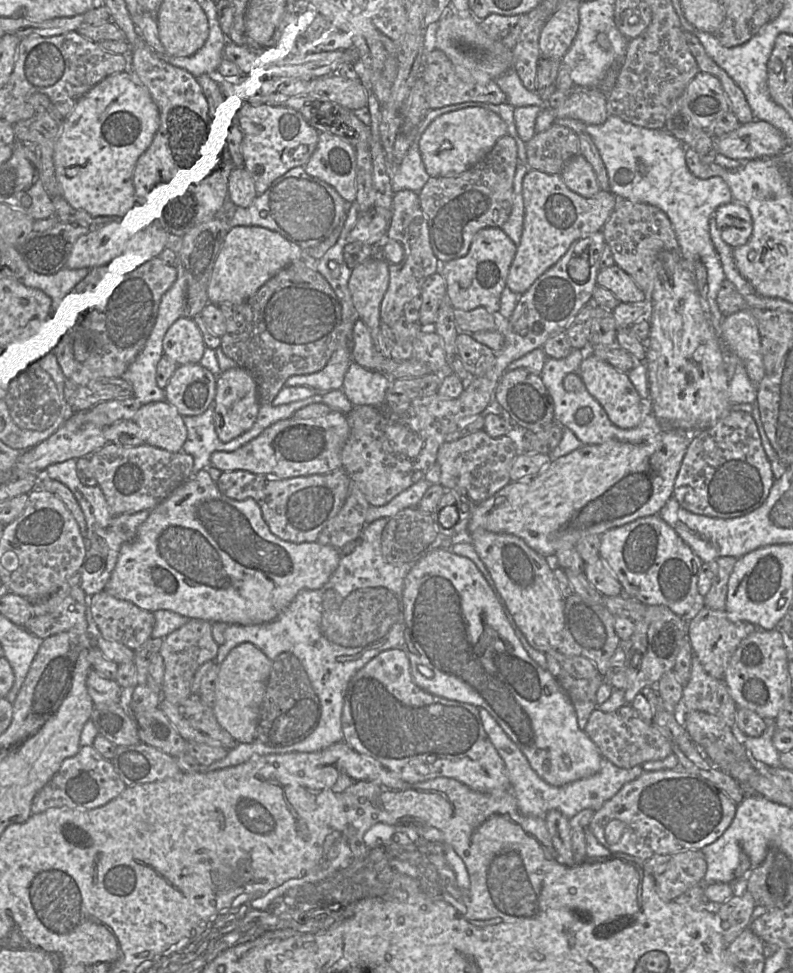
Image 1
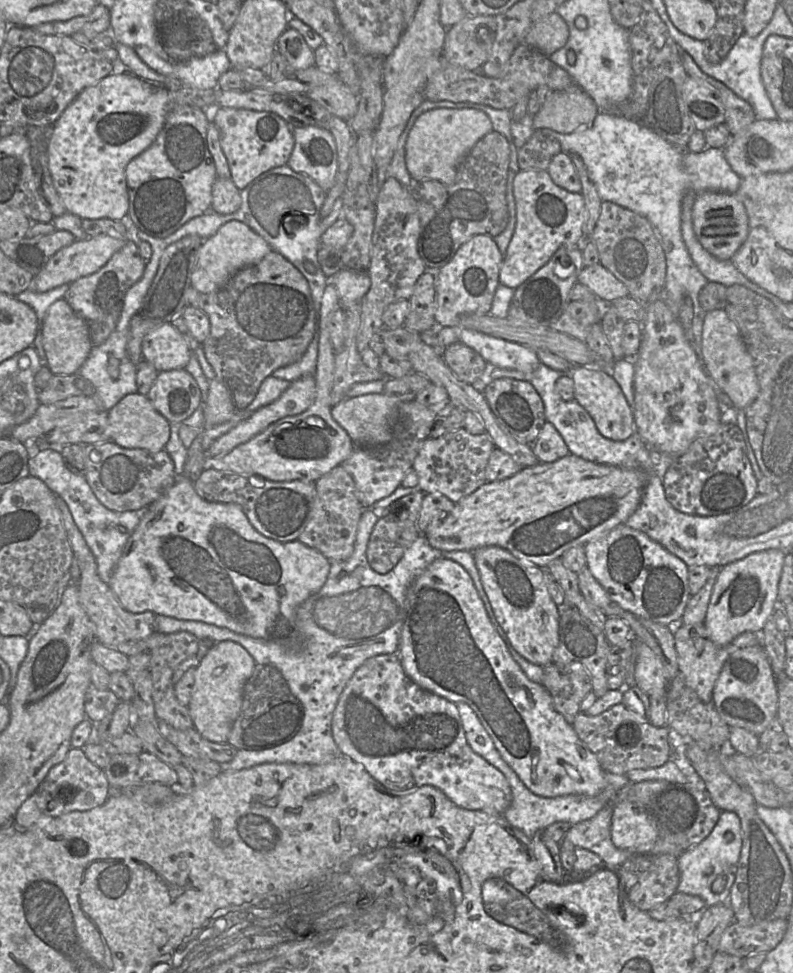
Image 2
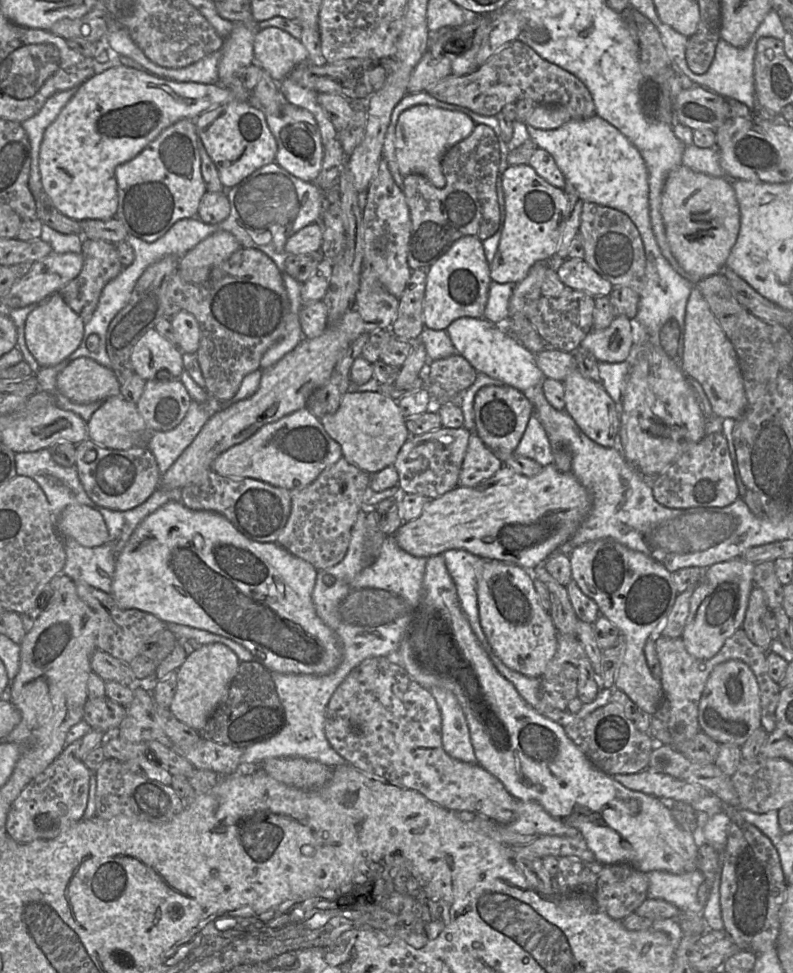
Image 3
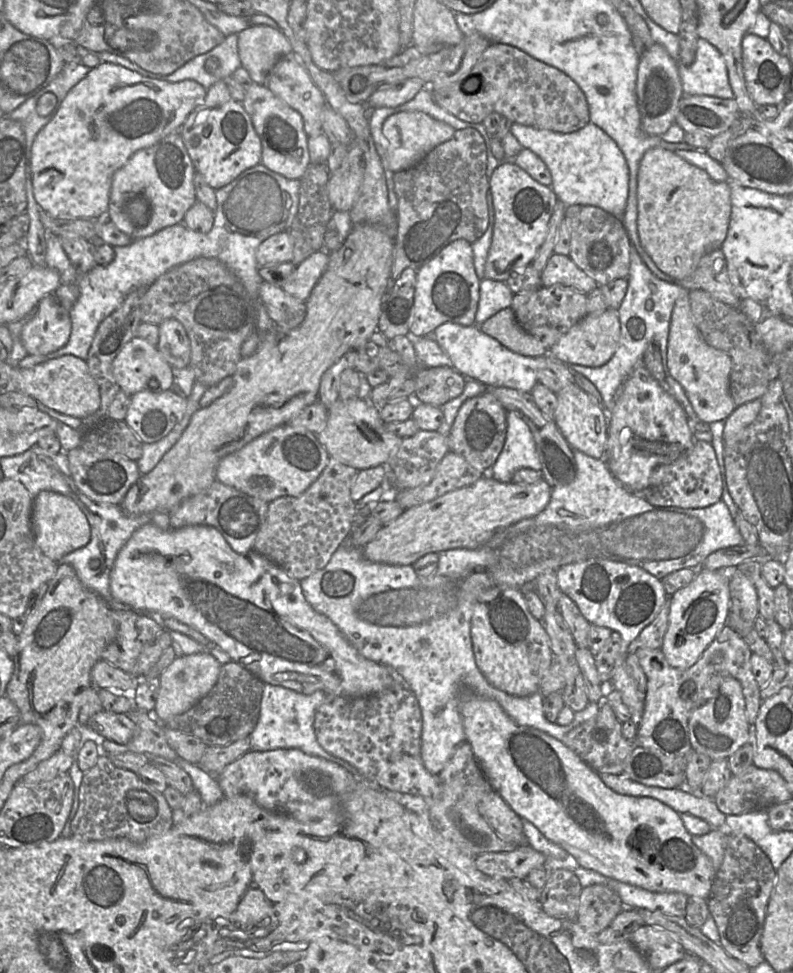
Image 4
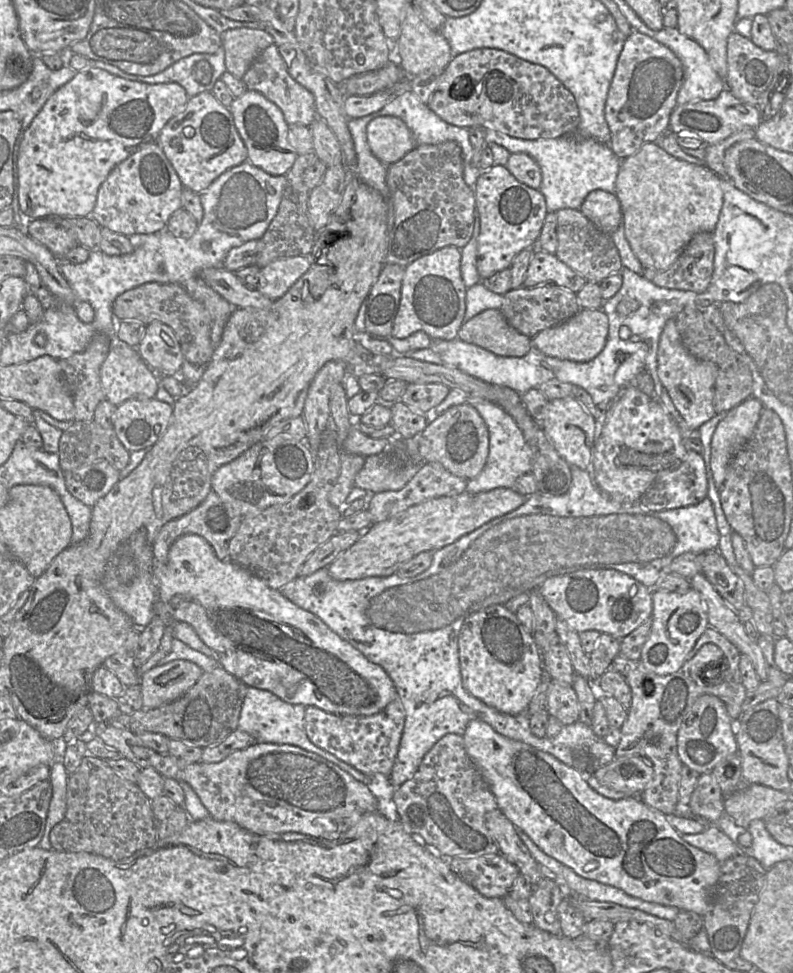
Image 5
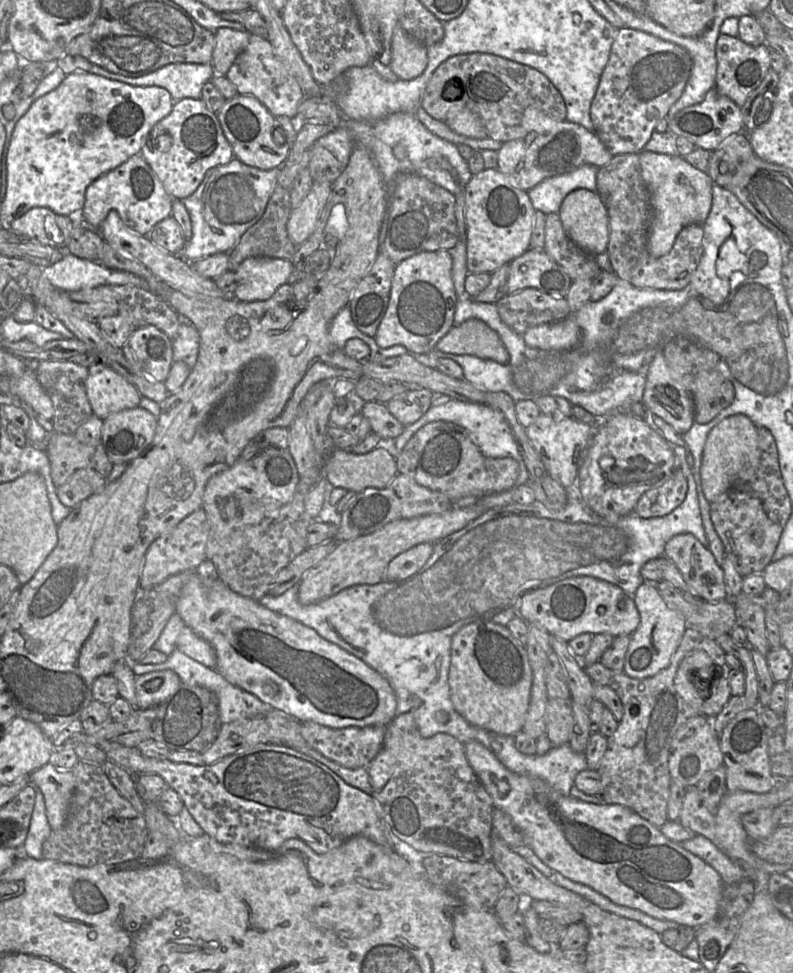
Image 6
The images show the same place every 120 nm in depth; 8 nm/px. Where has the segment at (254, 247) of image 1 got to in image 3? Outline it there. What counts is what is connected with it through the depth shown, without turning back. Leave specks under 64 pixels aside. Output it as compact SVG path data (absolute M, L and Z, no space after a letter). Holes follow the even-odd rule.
M216 232L181 257L178 272L189 283L202 284L214 267L240 249L239 242L232 234Z

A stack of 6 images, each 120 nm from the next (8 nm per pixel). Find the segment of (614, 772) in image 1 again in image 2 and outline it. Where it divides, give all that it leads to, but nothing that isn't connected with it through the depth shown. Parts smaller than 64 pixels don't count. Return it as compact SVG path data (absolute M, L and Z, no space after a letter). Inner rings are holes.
M477 735L469 736L469 738L474 748L472 750L495 768L499 769L505 775L510 784L512 800L509 807L503 814L505 820L512 827L521 830L530 838L535 835L539 835L540 832L555 822L567 822L571 825L575 825L579 822L592 818L599 810L614 800L616 793L620 789L630 783L626 775L617 775L605 772L606 785L604 789L595 796L565 795L553 798L541 797L531 792L522 783L516 773L501 758L489 735L487 738L483 738L483 745L478 742Z

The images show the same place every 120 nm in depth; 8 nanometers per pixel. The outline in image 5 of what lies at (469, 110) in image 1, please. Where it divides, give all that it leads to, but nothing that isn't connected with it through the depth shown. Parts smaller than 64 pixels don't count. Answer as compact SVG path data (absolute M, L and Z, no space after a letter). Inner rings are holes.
M381 116L370 121L366 137L372 153L386 166L399 161L417 147L405 122L394 116Z

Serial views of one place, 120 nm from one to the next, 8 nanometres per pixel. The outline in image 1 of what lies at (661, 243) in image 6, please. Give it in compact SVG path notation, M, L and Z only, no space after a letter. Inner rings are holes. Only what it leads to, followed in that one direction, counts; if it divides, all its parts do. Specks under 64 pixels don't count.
M734 200L718 207L713 219L721 239L731 248L745 244L751 236L753 230L751 214L744 205Z

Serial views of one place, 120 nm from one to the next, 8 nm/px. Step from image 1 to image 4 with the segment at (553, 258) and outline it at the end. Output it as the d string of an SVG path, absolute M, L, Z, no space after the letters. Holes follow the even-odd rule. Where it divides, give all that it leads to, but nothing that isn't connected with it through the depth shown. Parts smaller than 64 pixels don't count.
M507 161L500 162L490 175L489 193L494 209L494 225L484 277L489 280L506 282L512 275L531 265L548 235L555 206L562 202L559 201L551 187L538 183L522 168Z

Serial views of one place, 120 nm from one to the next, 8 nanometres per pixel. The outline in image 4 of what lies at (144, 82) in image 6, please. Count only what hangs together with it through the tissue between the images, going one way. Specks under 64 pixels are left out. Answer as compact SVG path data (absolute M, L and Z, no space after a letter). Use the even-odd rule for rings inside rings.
M235 33L225 36L218 46L194 57L169 75L149 72L129 59L109 52L101 52L97 55L101 62L121 65L148 78L167 82L193 80L206 89L219 80L231 77L233 72L241 66L238 53L238 34Z

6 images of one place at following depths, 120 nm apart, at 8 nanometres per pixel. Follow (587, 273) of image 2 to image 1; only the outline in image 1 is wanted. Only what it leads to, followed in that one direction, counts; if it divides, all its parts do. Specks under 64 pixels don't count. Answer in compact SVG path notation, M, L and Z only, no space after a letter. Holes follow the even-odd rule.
M613 265L599 270L596 277L597 285L611 291L620 302L645 304L645 293L633 278L620 267Z

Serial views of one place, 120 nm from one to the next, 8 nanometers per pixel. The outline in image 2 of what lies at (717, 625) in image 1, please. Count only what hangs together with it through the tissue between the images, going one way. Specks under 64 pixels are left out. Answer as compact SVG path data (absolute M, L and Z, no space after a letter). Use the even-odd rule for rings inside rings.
M703 623L680 626L674 632L674 640L679 673L684 676L686 684L696 692L699 699L705 703L711 702L715 682L730 655L737 650L760 645L758 636L747 631L736 636L729 644L718 646L709 638Z

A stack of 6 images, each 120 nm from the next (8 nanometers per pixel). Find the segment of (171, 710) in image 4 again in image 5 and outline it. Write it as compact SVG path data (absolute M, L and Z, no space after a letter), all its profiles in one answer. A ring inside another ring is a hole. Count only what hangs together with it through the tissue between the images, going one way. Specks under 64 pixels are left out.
M174 660L147 671L139 679L143 709L155 709L177 700L203 673L198 665L186 660Z

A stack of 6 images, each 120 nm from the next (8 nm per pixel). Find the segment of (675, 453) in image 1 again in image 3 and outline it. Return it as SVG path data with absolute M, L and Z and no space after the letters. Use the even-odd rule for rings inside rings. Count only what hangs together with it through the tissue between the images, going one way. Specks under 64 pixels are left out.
M553 465L537 475L527 477L503 466L489 479L470 487L458 486L430 500L415 520L405 522L393 535L398 546L415 557L442 555L447 550L460 549L484 560L498 560L533 570L565 544L577 531L591 507L586 488L571 472L560 472Z

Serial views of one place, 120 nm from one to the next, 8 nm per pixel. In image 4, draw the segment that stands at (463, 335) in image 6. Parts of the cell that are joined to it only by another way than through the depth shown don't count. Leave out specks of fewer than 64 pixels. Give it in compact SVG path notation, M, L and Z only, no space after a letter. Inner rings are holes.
M510 307L485 320L479 328L517 354L539 357L548 353L545 346L519 324Z

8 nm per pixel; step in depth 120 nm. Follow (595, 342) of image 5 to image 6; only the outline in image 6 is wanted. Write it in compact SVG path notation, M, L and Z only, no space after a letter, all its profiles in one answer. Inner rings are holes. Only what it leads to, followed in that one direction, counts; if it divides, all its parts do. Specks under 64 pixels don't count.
M573 316L561 321L530 327L523 334L527 346L542 350L569 350L581 339L581 329Z

